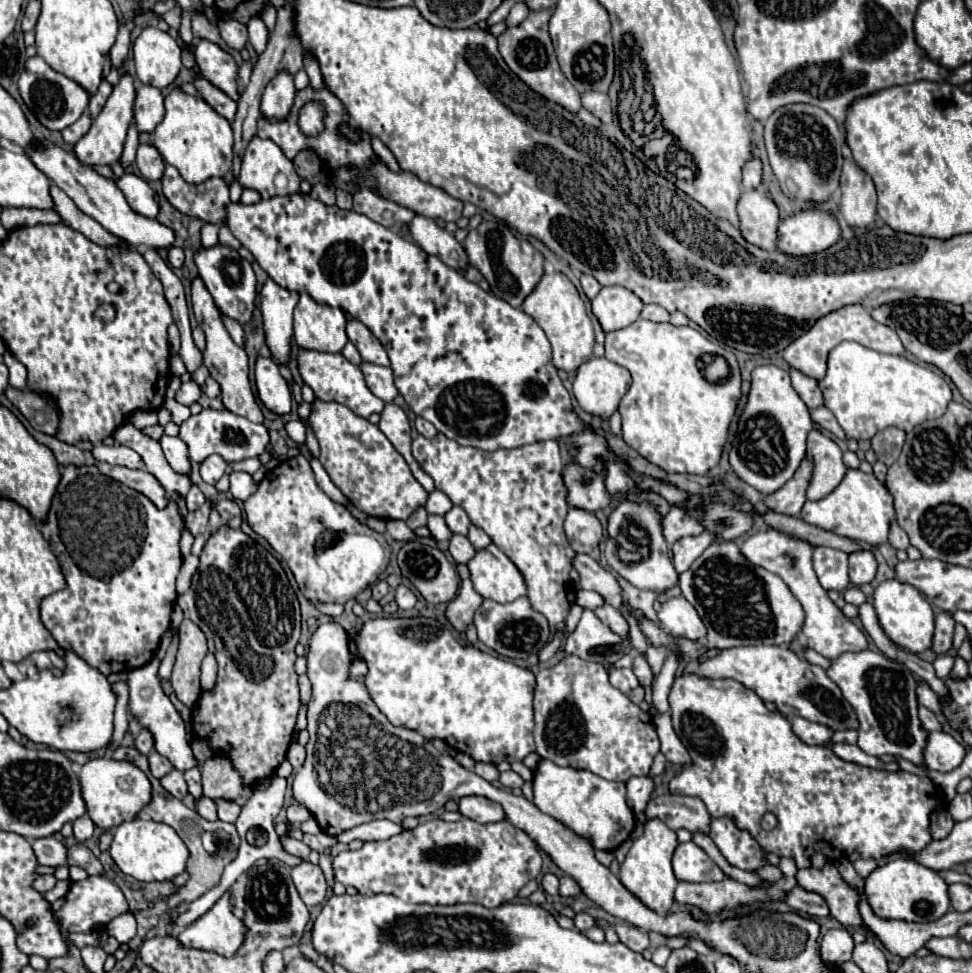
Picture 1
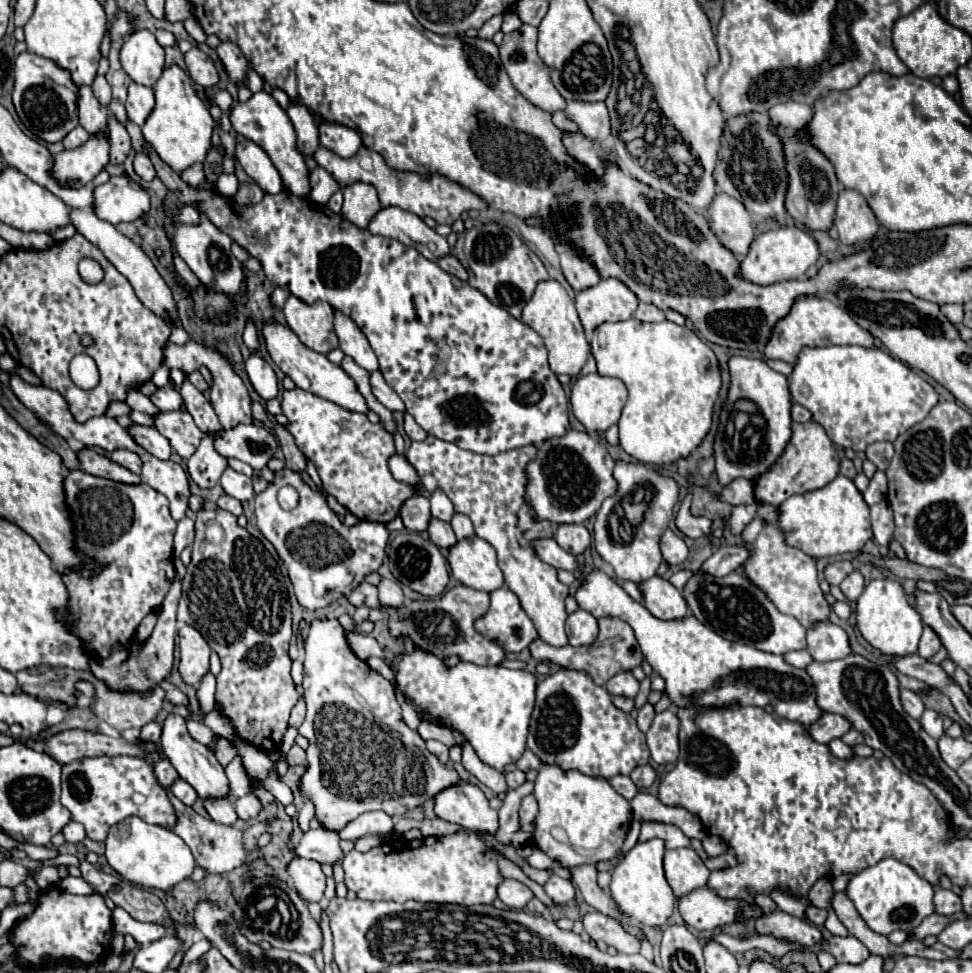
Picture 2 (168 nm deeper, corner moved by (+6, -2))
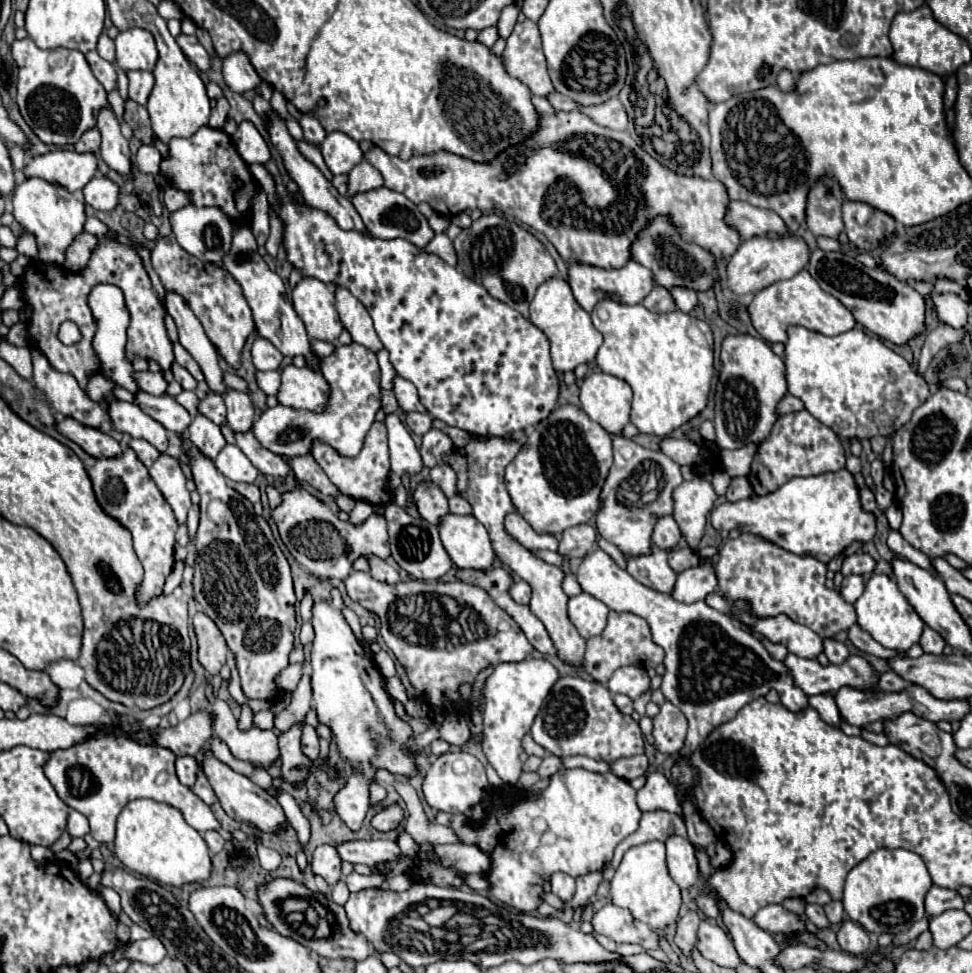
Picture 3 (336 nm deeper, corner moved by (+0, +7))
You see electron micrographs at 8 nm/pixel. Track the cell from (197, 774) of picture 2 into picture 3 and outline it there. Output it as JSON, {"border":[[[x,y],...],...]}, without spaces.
{"border":[[[205,751],[203,753],[203,761],[201,761],[201,769],[205,773],[205,777],[209,779],[217,801],[221,803],[221,807],[225,809],[225,813],[237,821],[247,821],[253,827],[257,827],[259,831],[279,831],[281,827],[285,827],[285,813],[281,809],[281,805],[275,801],[273,795],[269,795],[265,789],[261,789],[259,785],[255,785],[251,779],[247,779],[245,775],[233,771],[229,765],[225,765],[223,761],[219,761],[213,751]]]}

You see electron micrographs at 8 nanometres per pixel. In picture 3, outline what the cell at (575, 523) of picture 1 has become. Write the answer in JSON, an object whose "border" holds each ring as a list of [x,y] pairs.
{"border":[[[589,523],[569,527],[569,529],[565,529],[561,533],[559,553],[563,557],[569,557],[569,559],[585,557],[593,549],[595,539],[597,539],[597,533],[595,533],[595,529]]]}

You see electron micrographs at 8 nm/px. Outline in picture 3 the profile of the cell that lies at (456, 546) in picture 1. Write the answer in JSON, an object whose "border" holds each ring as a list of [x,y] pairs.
{"border":[[[421,481],[417,485],[415,501],[417,501],[417,511],[421,513],[421,517],[433,525],[439,525],[441,517],[445,517],[449,513],[445,495],[431,481]]]}

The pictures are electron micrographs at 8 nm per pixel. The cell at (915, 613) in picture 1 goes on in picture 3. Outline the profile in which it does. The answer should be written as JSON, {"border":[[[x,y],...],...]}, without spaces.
{"border":[[[871,575],[863,595],[855,601],[855,611],[857,611],[857,625],[865,629],[877,643],[889,649],[901,649],[901,651],[911,649],[919,641],[921,631],[925,627],[917,611],[899,591],[897,583],[887,575]]]}

